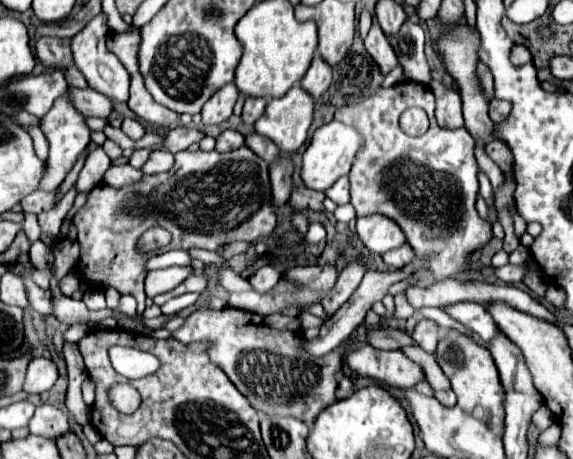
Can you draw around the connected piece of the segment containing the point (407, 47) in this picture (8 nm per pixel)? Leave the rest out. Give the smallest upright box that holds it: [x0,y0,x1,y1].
[390,20,430,82]

